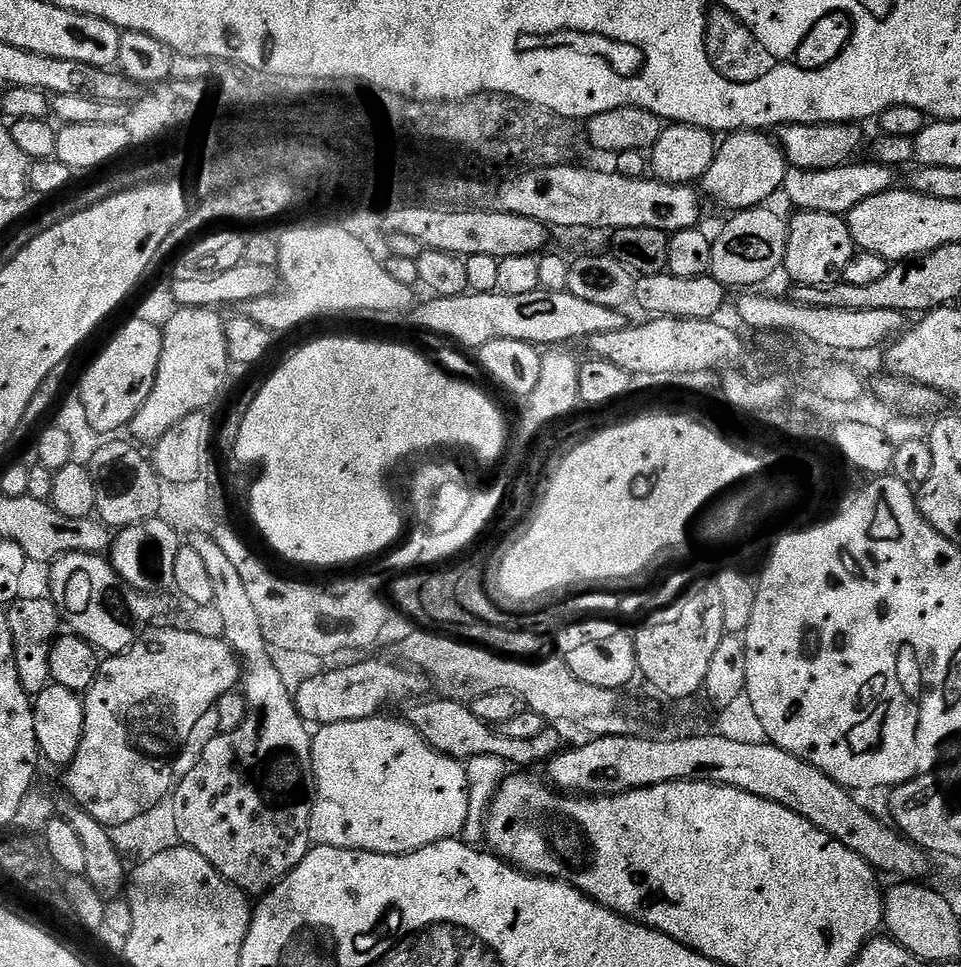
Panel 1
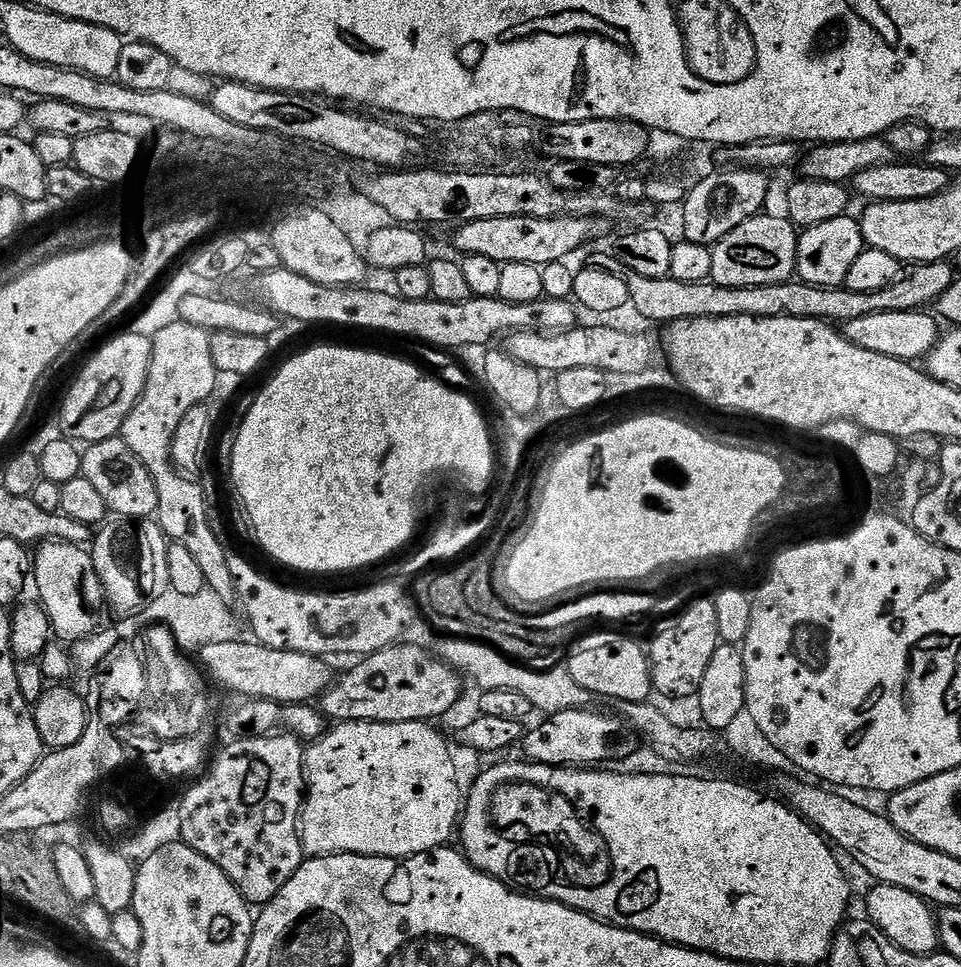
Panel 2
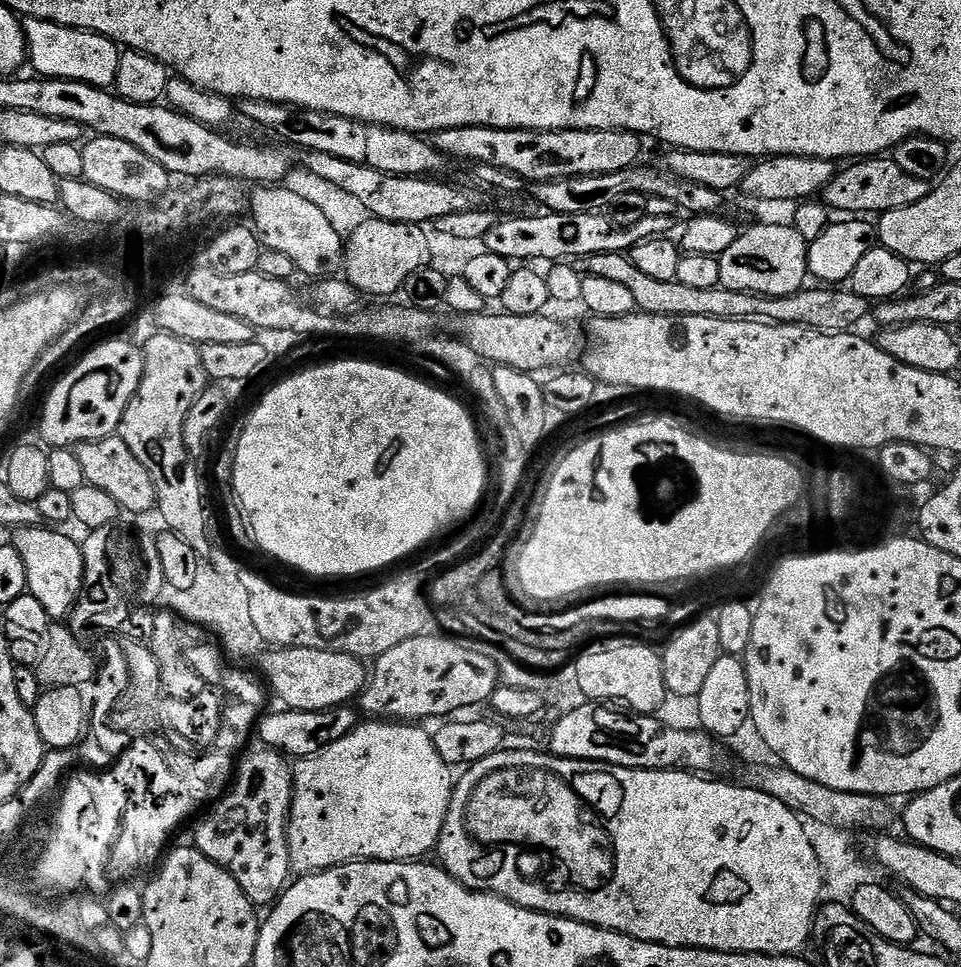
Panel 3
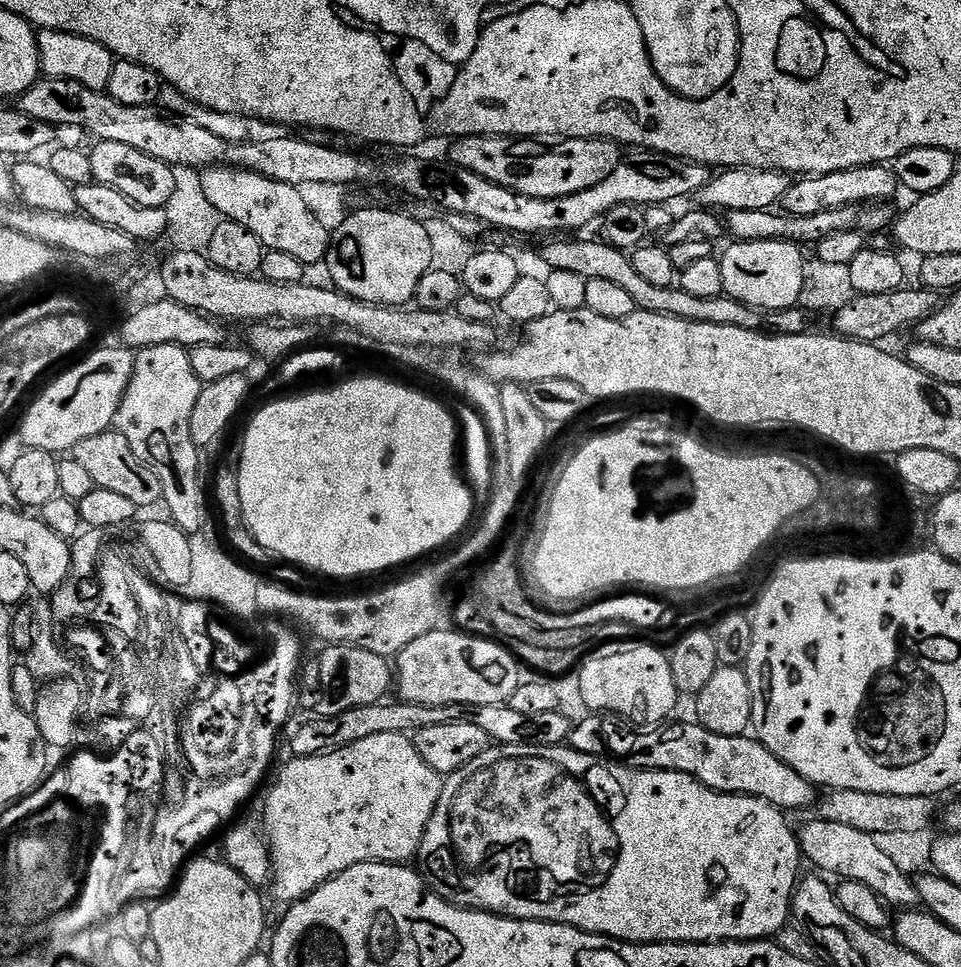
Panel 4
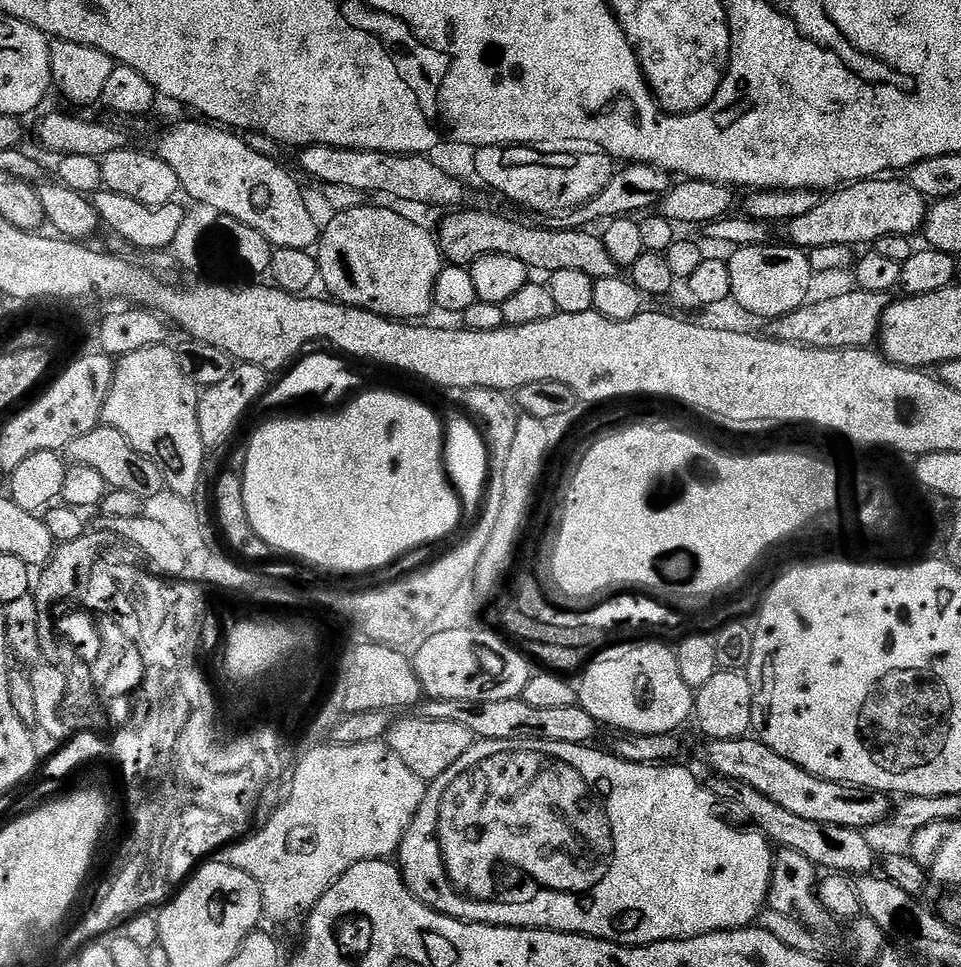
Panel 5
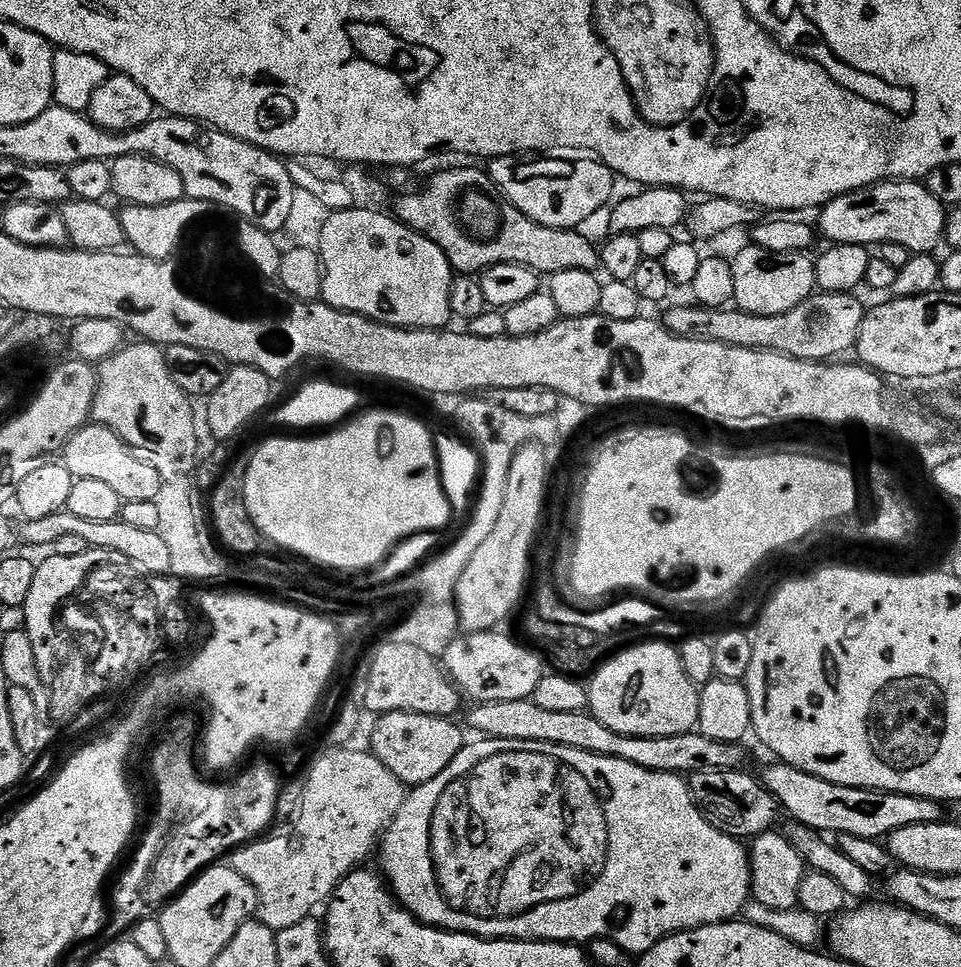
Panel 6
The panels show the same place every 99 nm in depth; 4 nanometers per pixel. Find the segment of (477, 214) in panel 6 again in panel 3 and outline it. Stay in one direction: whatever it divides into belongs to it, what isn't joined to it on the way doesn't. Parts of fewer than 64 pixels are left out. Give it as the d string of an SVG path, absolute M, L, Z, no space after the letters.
M623 251L585 256L579 261L578 268L581 273L598 278L611 278L613 282L626 286L626 290L634 294L637 309L650 316L709 316L723 320L758 320L766 324L800 324L804 328L813 328L815 332L846 332L855 329L855 324L863 318L864 308L866 308L865 300L855 296L851 290L839 292L841 289L836 286L816 286L818 288L808 286L789 296L755 296L752 292L735 292L719 286L710 290L694 290L694 286L682 286L676 279L659 280L650 278L650 274L642 274L642 270L638 270L638 266L629 262Z

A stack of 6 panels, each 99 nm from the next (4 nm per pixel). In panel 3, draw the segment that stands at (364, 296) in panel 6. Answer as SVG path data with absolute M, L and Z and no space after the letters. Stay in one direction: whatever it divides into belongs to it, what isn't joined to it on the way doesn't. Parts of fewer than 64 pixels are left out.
M369 218L344 240L343 275L365 297L399 293L414 270L429 263L425 235L415 224L399 224Z

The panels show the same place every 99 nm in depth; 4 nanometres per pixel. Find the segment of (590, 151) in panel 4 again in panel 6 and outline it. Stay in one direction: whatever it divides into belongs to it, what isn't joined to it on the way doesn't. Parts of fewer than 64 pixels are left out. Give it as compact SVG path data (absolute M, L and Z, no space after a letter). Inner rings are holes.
M500 156L487 165L486 171L504 197L526 218L551 228L579 229L580 224L596 216L613 203L612 191L618 177L595 158L517 158ZM612 200L612 201L611 201ZM609 203L609 204L608 204ZM608 204L608 205L607 205Z

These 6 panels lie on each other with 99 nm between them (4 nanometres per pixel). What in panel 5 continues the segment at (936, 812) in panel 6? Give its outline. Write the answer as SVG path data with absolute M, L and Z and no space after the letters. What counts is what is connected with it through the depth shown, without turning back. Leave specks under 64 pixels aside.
M759 738L713 740L707 746L708 764L716 771L717 777L737 780L758 790L758 794L770 798L770 802L778 802L782 810L798 814L798 818L806 818L819 824L865 830L887 821L893 811L894 804L889 793L873 792L870 788L854 788L851 784L835 784L818 778L802 770L794 762L774 754L774 750L767 748Z

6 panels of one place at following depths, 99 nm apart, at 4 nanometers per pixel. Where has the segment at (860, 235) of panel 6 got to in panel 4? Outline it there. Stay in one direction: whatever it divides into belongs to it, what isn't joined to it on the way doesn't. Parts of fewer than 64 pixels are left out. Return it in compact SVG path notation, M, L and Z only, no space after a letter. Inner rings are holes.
M884 202L866 204L863 207L839 208L809 218L789 216L782 212L769 211L732 211L725 215L724 223L729 235L737 241L790 241L794 244L815 245L834 233L859 232L864 234L883 233L893 223L894 212ZM888 224L888 227L886 227Z

